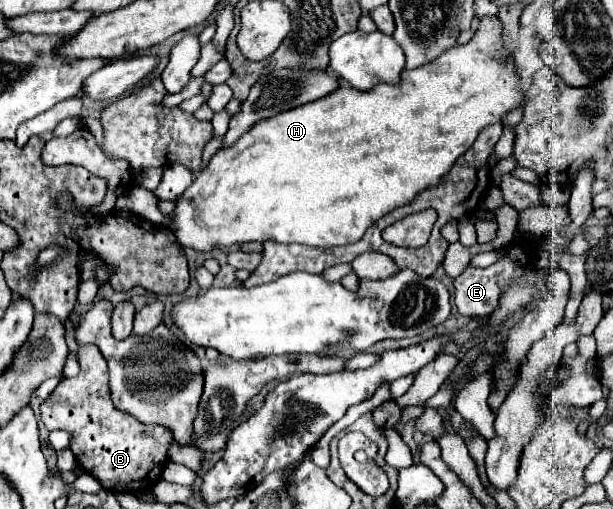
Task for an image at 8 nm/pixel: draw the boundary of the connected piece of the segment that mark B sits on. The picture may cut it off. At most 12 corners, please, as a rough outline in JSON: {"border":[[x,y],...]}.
{"border":[[78,346],[80,374],[42,402],[104,490],[152,488],[170,428],[114,408],[106,358]]}

